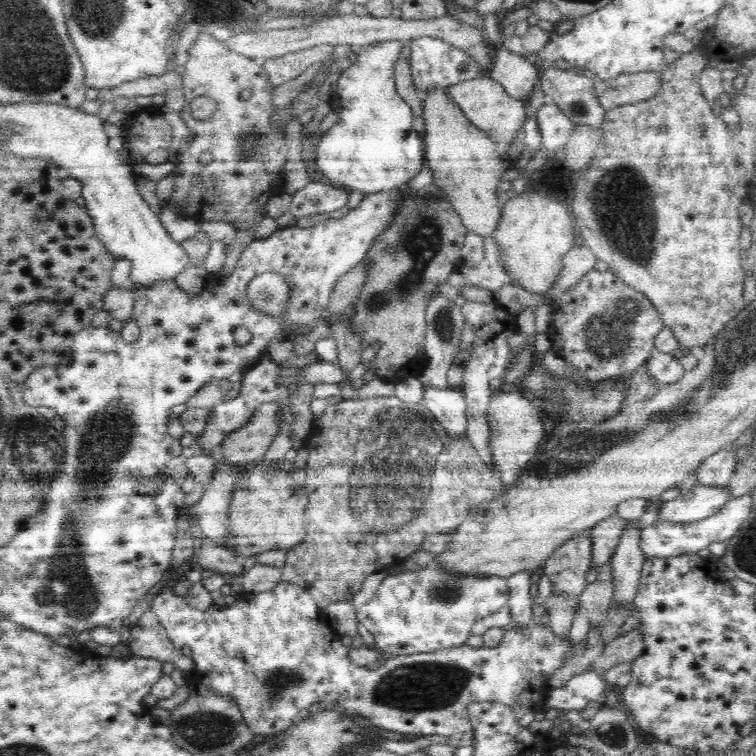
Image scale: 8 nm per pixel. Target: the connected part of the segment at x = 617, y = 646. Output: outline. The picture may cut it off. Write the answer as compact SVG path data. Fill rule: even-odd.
M639 629L620 634L603 648L601 655L590 664L589 671L604 673L614 666L630 663L645 651Z

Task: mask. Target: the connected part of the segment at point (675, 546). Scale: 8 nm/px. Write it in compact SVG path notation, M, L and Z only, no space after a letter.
M752 493L743 494L738 498L731 498L716 514L694 523L656 522L643 528L640 549L647 560L696 554L712 543L726 543L737 536L742 524L748 519L750 510L752 510Z

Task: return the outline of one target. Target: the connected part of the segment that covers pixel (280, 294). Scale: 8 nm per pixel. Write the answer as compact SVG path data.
M262 273L256 275L247 284L247 300L252 308L262 314L280 316L284 312L284 304L288 300L288 283L278 273Z

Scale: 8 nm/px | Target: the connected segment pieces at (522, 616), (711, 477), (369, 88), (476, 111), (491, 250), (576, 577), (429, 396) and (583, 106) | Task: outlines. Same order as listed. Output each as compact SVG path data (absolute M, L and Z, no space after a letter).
M524 570L506 578L510 588L507 606L511 609L510 622L514 623L514 629L527 627L527 624L532 621L533 600L530 598L532 575L532 571Z
M728 444L721 451L705 458L694 472L697 482L718 487L728 485L737 465L734 454L736 451Z
M385 41L362 47L356 62L341 73L336 94L340 96L336 102L336 124L321 135L318 140L316 158L318 170L324 178L328 178L334 187L344 190L360 191L364 195L386 192L392 188L402 188L414 178L425 164L423 139L413 129L414 116L409 106L398 95L394 81L395 63L401 58L403 41Z
M484 75L472 78L460 84L448 88L447 94L452 101L464 112L467 120L474 124L479 130L490 135L493 141L501 146L518 139L526 119L527 102L523 99L510 97L505 89L492 78Z
M492 236L484 237L486 256L475 267L459 266L459 269L437 288L437 292L446 298L455 299L464 287L475 286L496 292L505 284L514 284L499 259L499 248Z
M591 530L572 536L542 566L544 575L554 586L552 594L580 600L588 586L586 573L591 569L591 562Z
M425 388L423 403L452 439L466 437L467 404L460 388Z
M550 68L542 71L538 86L549 101L554 102L569 118L574 126L587 125L601 127L607 111L599 104L595 93L595 77L589 73L578 75L572 71Z

